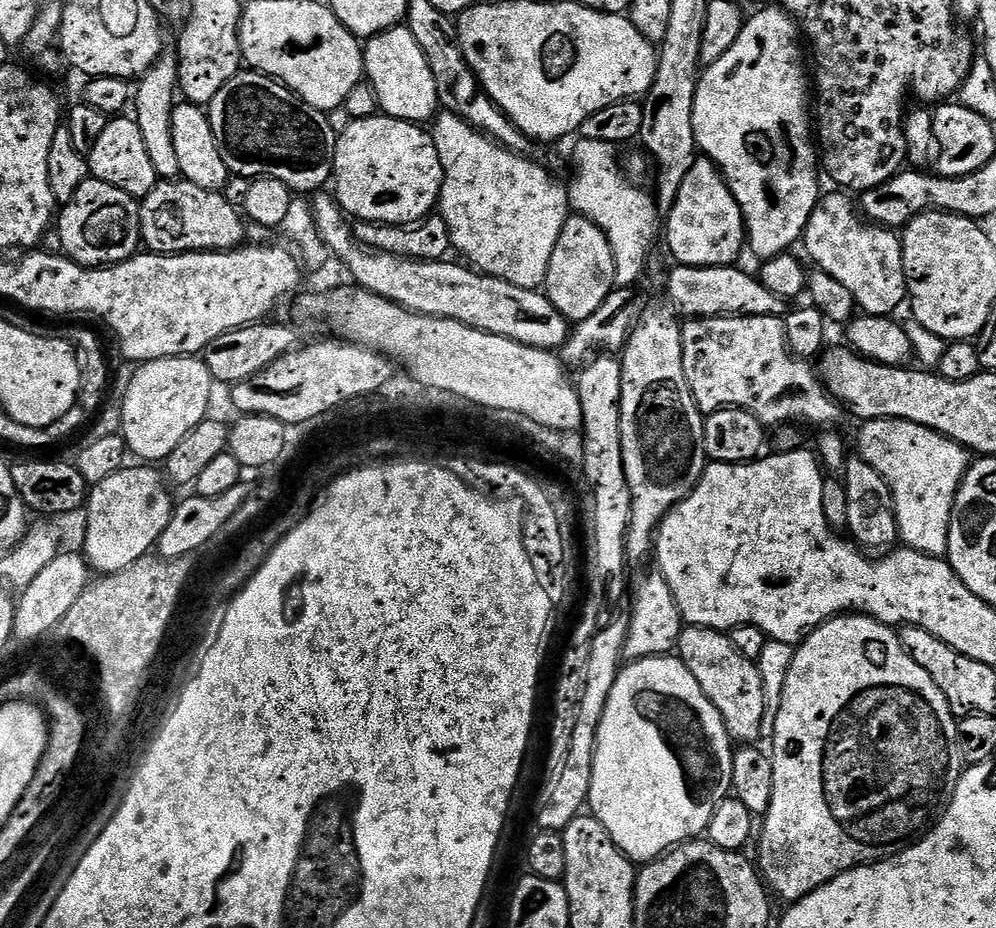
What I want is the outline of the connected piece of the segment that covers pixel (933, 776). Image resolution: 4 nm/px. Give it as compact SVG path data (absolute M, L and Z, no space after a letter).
M841 614L832 617L825 624L818 628L813 628L803 640L800 641L794 654L794 662L790 662L790 674L786 674L786 686L782 690L782 702L780 709L774 713L773 722L770 724L770 732L772 728L772 748L770 747L770 755L772 757L772 765L774 766L774 794L770 798L770 810L762 818L761 826L758 828L758 840L760 836L760 860L758 859L758 871L767 887L773 893L776 892L782 899L787 902L795 902L809 896L814 890L820 888L826 882L830 882L835 876L839 876L841 872L849 872L851 868L859 868L862 864L875 864L878 860L887 860L889 856L897 856L902 850L906 850L910 845L915 844L917 839L928 831L930 825L941 815L942 809L952 798L952 792L956 788L956 783L962 771L962 761L960 759L960 733L958 731L958 720L954 715L948 699L942 694L942 690L938 690L938 686L934 682L934 678L930 678L930 674L926 674L926 670L922 670L922 666L918 666L918 662L914 662L914 658L902 646L899 635L889 625L880 624L873 620L872 617L863 614Z

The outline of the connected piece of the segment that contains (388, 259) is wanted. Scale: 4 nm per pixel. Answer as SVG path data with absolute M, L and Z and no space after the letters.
M320 194L311 201L314 222L325 246L336 260L348 267L359 287L387 300L393 300L409 312L462 322L471 328L510 338L531 348L559 350L568 341L570 323L537 289L522 289L498 277L485 275L471 267L439 260L406 260L403 256L374 252L356 240L355 231L331 195Z

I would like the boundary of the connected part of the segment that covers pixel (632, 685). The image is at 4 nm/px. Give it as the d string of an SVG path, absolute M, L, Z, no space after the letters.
M675 655L647 656L645 660L634 660L625 663L616 676L614 686L608 690L608 698L603 701L600 713L600 725L596 735L596 752L594 758L594 774L590 782L590 794L587 807L591 815L596 817L602 826L606 826L606 834L614 838L614 842L633 862L647 862L663 856L678 844L686 844L690 840L703 837L707 833L710 822L714 818L714 810L723 800L729 799L732 791L732 754L734 741L729 736L726 726L722 722L722 714L706 698L698 678L690 674L690 670Z

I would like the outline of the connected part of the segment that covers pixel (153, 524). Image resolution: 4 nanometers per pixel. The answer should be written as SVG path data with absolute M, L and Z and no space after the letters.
M125 466L89 491L88 525L84 528L82 552L89 565L95 571L97 568L97 573L117 572L149 555L159 545L160 535L170 522L174 499L168 493L165 477L152 469L155 467L140 467L144 468Z

